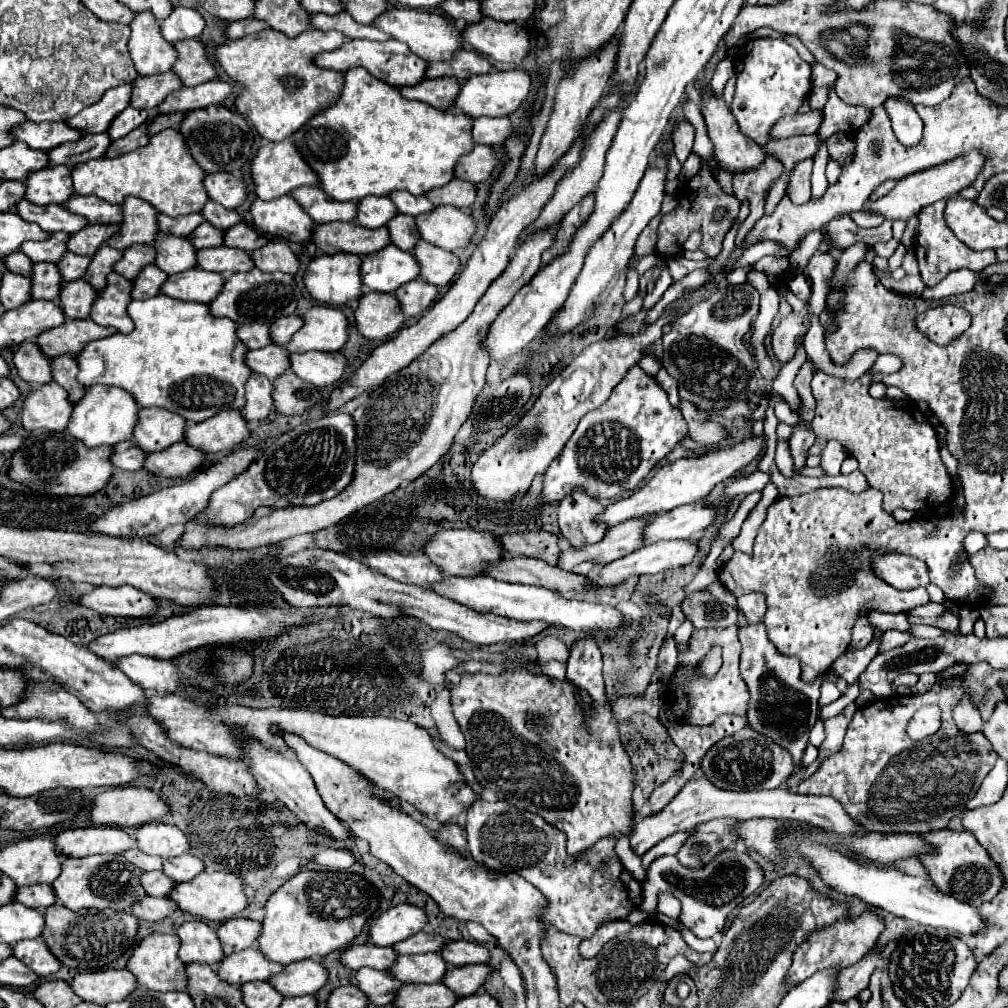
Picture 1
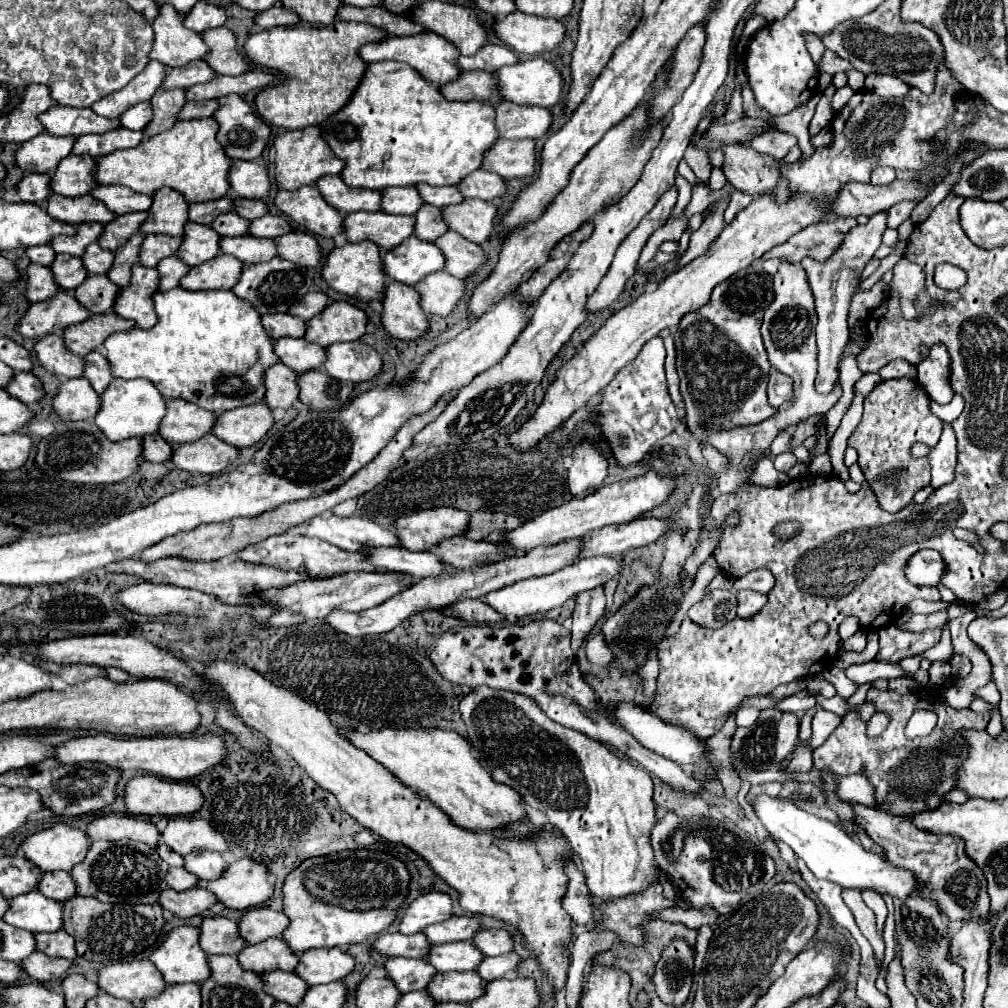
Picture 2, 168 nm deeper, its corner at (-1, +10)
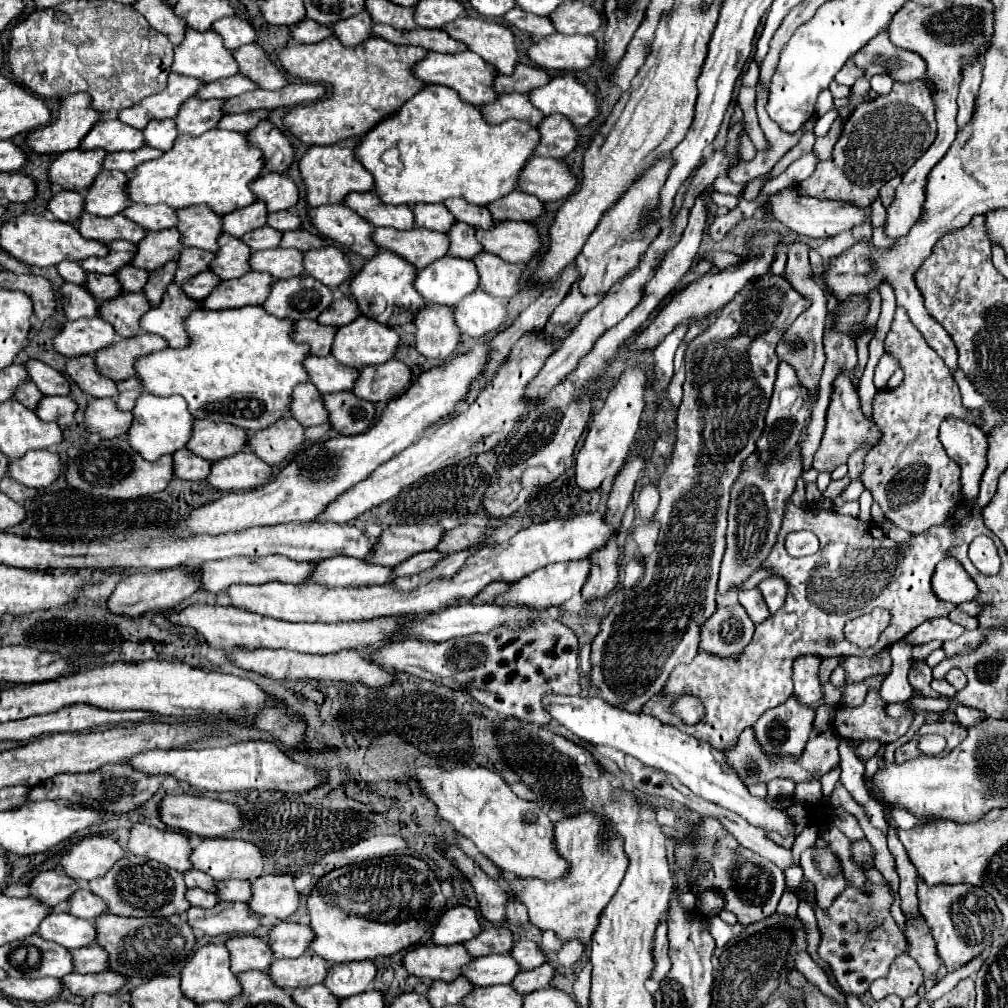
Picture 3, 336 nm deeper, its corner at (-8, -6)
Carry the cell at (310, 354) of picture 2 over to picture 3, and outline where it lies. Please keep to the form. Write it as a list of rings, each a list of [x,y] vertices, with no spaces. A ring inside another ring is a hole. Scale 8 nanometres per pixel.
[[[308,356],[304,360],[304,370],[308,372],[308,380],[318,388],[320,394],[352,390],[354,380],[358,378],[358,370],[338,364],[338,360],[334,360],[332,356]]]

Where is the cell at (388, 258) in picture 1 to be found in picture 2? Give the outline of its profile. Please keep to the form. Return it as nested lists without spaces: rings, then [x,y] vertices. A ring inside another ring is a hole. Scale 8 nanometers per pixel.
[[[411,236],[401,246],[383,254],[383,266],[391,280],[413,286],[425,276],[443,270],[445,256],[433,242]]]

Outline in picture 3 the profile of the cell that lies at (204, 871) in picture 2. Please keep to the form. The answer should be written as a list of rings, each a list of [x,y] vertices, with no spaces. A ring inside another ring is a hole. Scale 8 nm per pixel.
[[[222,880],[218,882],[218,900],[222,902],[246,902],[250,898],[250,882],[246,880]]]

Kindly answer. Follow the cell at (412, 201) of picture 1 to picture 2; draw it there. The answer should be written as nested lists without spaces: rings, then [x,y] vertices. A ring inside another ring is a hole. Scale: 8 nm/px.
[[[417,184],[417,190],[421,192],[423,200],[427,204],[433,204],[433,206],[451,206],[453,202],[459,204],[463,202],[463,194],[457,190],[457,188],[451,188],[451,186],[445,186],[445,188],[431,188],[429,184]]]

